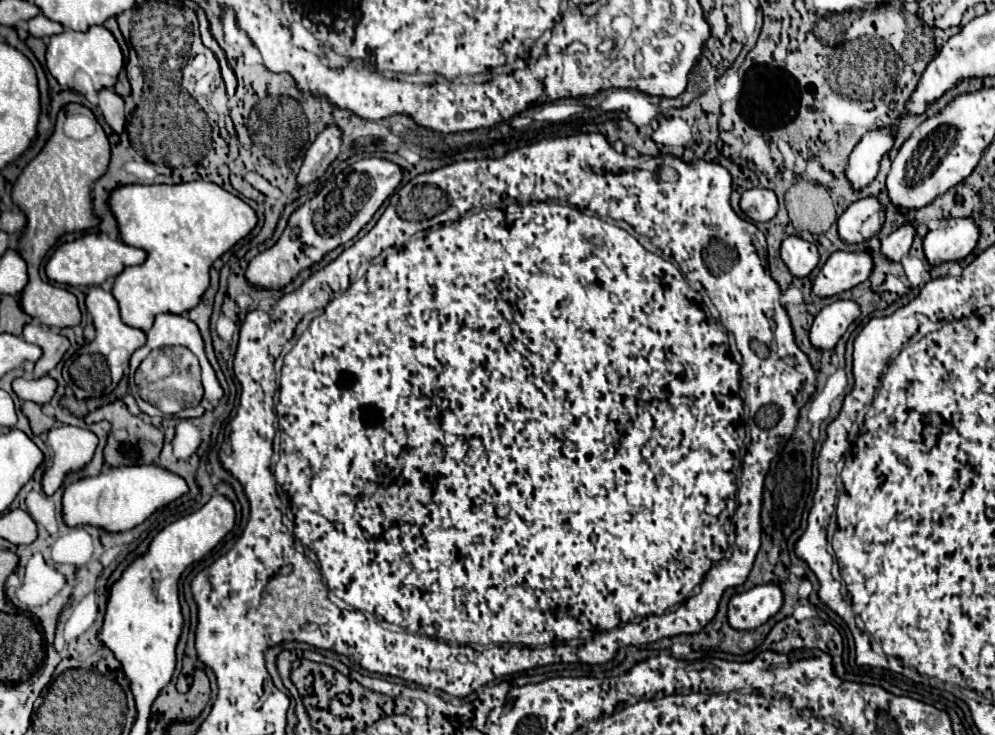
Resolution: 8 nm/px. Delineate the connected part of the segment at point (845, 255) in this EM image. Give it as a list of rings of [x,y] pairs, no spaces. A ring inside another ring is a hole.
[[[870,250],[834,252],[814,280],[814,294],[834,296],[844,290],[850,290],[868,280],[872,270],[874,260]]]

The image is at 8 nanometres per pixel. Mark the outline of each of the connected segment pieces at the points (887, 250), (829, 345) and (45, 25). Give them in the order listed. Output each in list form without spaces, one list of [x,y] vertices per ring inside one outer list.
[[[908,222],[908,224],[900,226],[888,238],[882,240],[882,254],[886,254],[894,262],[902,260],[902,256],[908,254],[914,236],[916,236],[916,224],[914,222]]]
[[[836,300],[824,306],[814,318],[810,340],[816,348],[832,350],[846,328],[860,316],[860,306],[854,300]]]
[[[38,14],[36,18],[32,18],[32,20],[28,22],[28,30],[30,30],[30,34],[36,36],[36,38],[50,38],[50,36],[54,36],[54,34],[58,34],[58,32],[64,32],[64,28],[62,28],[60,24],[48,20],[48,18],[42,16],[42,14]]]

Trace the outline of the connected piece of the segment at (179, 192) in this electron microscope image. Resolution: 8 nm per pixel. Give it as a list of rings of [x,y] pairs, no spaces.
[[[204,180],[176,186],[120,186],[112,192],[110,206],[118,218],[122,240],[134,248],[144,248],[148,252],[146,262],[140,266],[130,266],[122,274],[118,274],[112,288],[112,294],[120,306],[122,322],[142,332],[148,332],[152,328],[154,316],[160,312],[184,314],[196,308],[202,294],[210,286],[208,270],[212,262],[220,258],[226,250],[230,250],[238,240],[248,236],[250,230],[256,226],[256,214],[242,198],[226,192],[218,184],[210,184]]]

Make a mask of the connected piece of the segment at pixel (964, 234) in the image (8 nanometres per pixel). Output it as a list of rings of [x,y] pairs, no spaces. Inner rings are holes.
[[[970,218],[942,220],[936,230],[930,230],[924,238],[924,252],[930,264],[946,260],[966,258],[978,244],[978,224]]]

